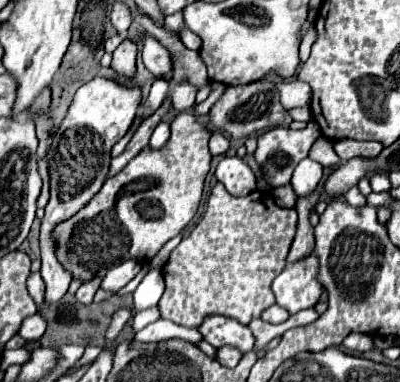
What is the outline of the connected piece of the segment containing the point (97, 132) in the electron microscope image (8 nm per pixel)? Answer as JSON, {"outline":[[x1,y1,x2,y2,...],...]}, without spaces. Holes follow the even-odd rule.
{"outline":[[93,78,91,82,83,84,75,96,71,106,67,108,67,114,59,126,59,130,53,136,51,142,51,152,47,154,47,164,49,164,49,182,51,182,51,198,49,204,45,206,45,218,41,220,41,278,47,284,45,290,45,304,55,304,59,298,65,296,71,276,65,274,63,266,57,262,55,252,53,252,53,242,51,242,51,230,59,222,71,218,75,212,79,212,91,196,95,196,105,178,109,176,109,162,111,162,111,148,115,142,119,142,125,132,129,130,137,106,141,102,141,92,137,88,123,88,113,80,107,78],[67,146,77,146,77,156,63,156,61,148]]}

